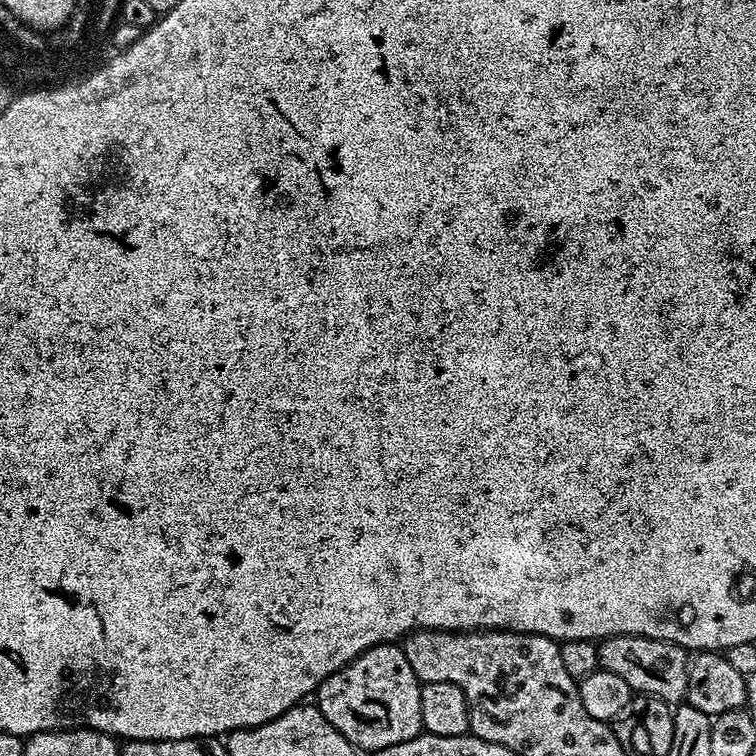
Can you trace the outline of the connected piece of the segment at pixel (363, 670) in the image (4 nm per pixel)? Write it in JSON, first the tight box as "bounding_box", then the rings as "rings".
{"bounding_box":[314,643,422,749],"rings":[[[399,643],[379,644],[366,650],[358,658],[354,658],[345,668],[330,674],[316,689],[314,693],[315,707],[320,713],[349,740],[357,749],[385,748],[394,746],[398,742],[406,742],[410,738],[421,735],[422,710],[420,709],[421,680],[416,677],[416,672],[410,670],[408,653]]]}

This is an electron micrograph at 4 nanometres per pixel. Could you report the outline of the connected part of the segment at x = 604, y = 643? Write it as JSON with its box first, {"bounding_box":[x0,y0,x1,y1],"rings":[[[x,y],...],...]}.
{"bounding_box":[598,636,690,705],"rings":[[[607,636],[598,644],[600,650],[600,668],[610,674],[618,674],[630,686],[633,693],[645,696],[657,696],[667,704],[679,705],[688,695],[688,665],[690,656],[679,644],[668,640],[651,640],[645,636]]]}

